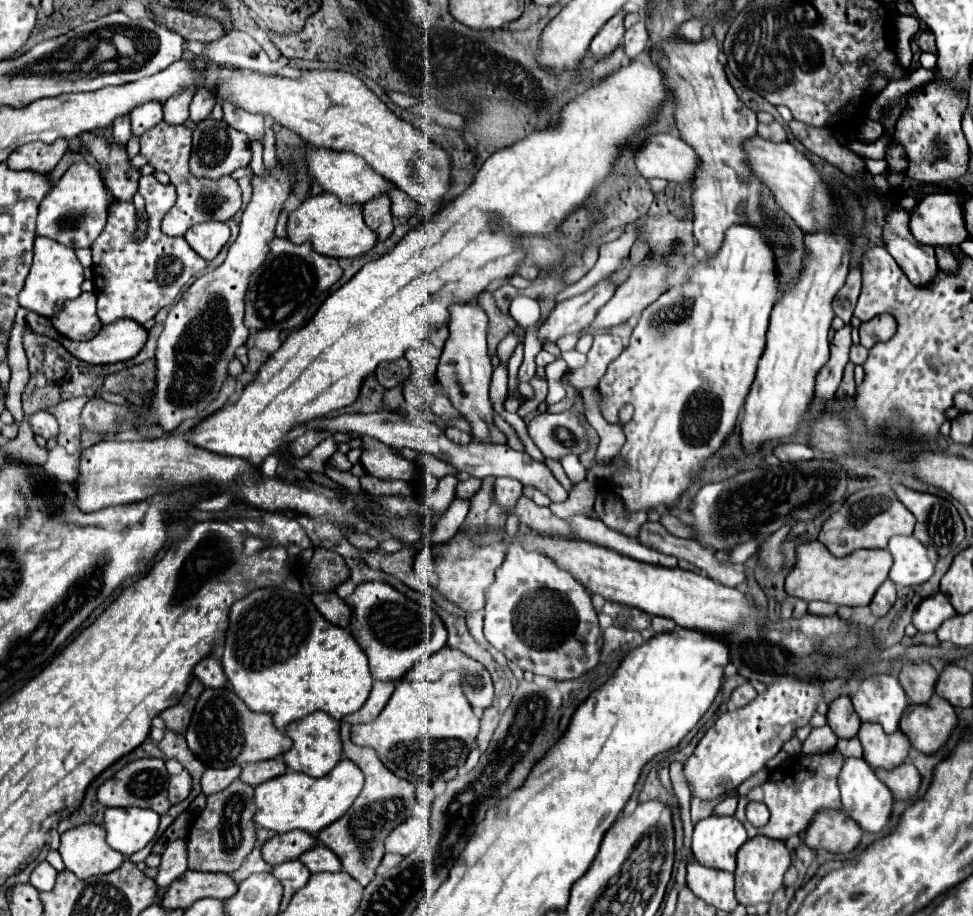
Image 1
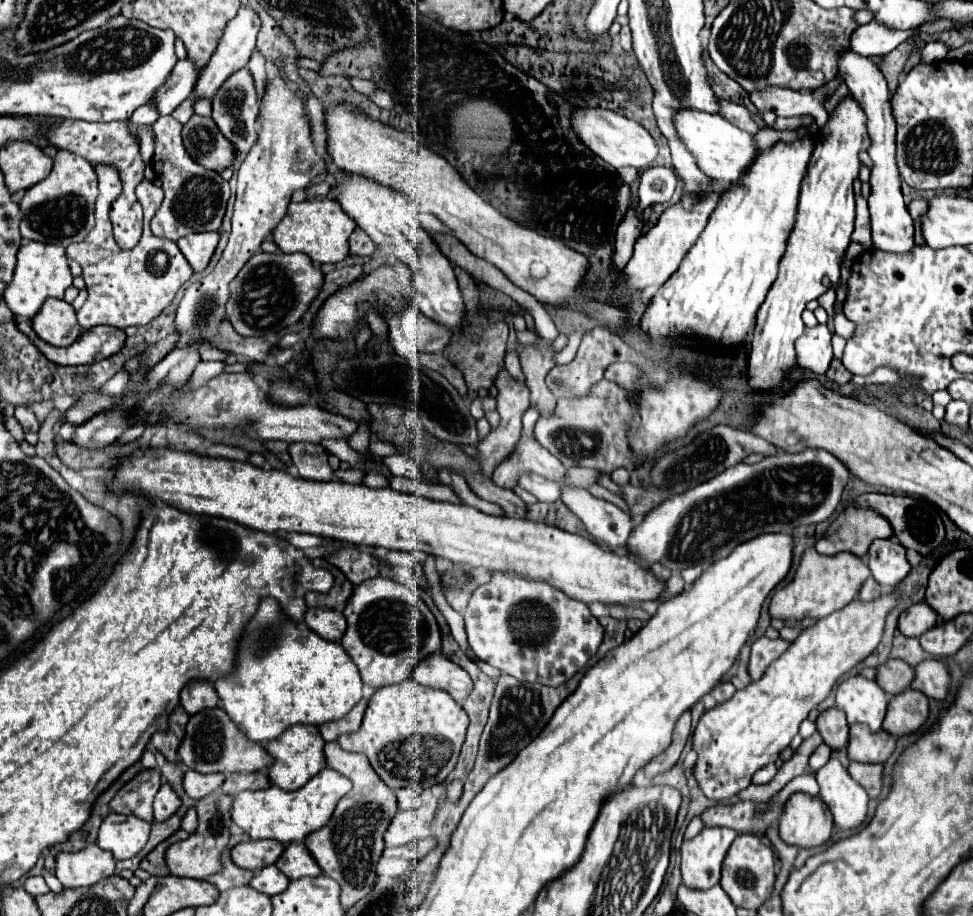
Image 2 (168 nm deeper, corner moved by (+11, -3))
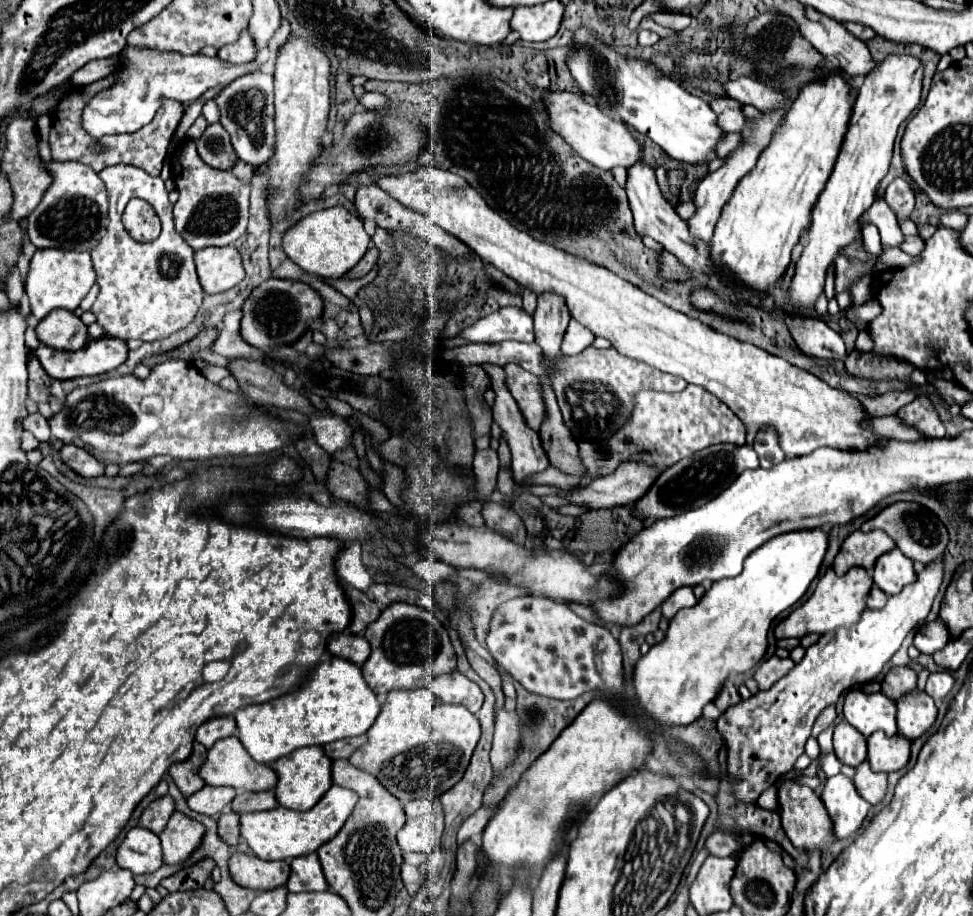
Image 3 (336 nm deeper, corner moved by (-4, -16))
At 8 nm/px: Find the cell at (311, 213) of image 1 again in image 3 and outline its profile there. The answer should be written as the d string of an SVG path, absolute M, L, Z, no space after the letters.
M343 206L325 208L301 218L283 236L285 254L305 272L321 278L343 278L367 252L371 236L365 232L361 218L347 212Z

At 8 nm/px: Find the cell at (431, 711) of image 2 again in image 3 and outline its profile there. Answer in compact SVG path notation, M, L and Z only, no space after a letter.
M429 688L393 690L387 694L387 700L381 706L375 724L367 730L367 744L355 750L349 760L357 768L373 774L401 802L409 802L415 798L439 798L443 792L447 792L447 788L453 788L463 778L479 736L479 720L467 708L439 702Z

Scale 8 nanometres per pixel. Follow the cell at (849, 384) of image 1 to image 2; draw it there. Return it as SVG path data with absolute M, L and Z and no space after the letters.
M834 359L834 361L830 363L830 367L828 367L826 375L828 375L830 379L838 381L838 383L848 383L848 381L854 377L852 373L848 373L848 371L846 371L846 367L842 365L842 361L840 361L840 359Z

